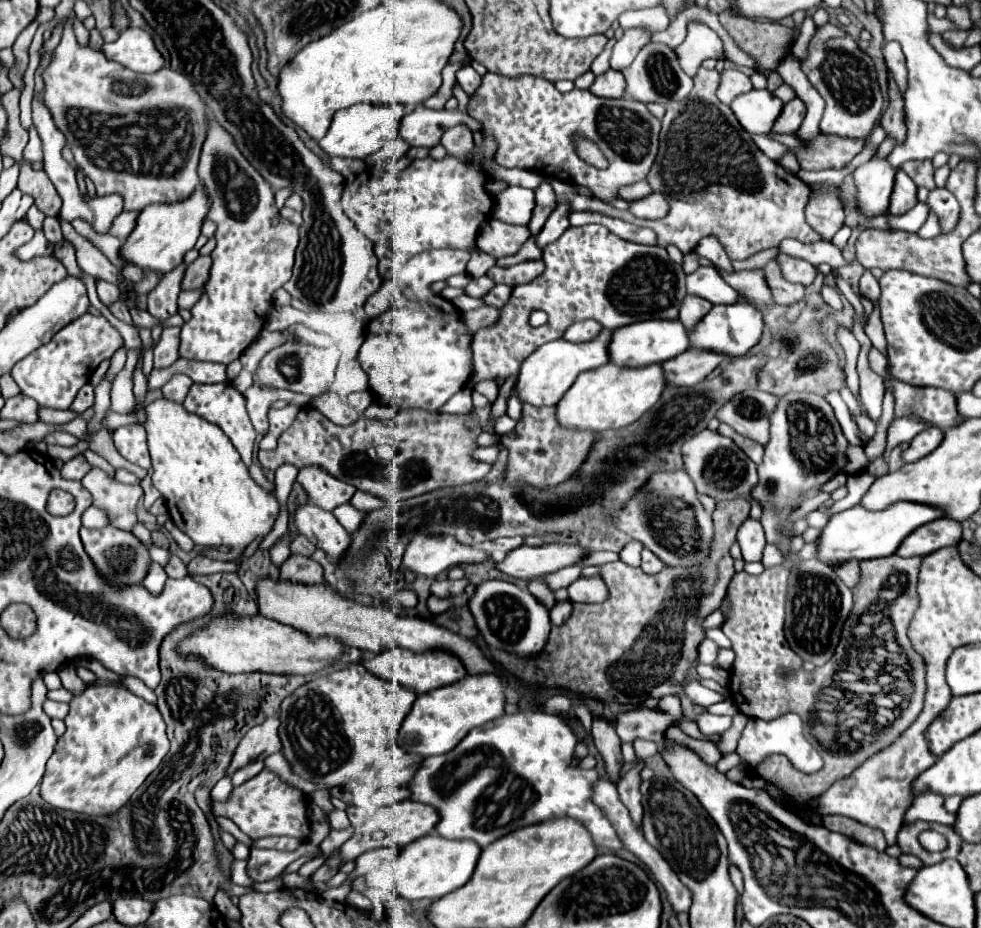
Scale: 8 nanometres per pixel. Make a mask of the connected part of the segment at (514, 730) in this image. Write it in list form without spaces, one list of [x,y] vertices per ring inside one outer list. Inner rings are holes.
[[[516,711],[512,715],[504,713],[502,717],[472,729],[452,751],[438,757],[422,759],[406,789],[410,791],[412,801],[432,805],[438,811],[440,821],[436,823],[436,833],[440,837],[456,841],[470,839],[478,843],[480,849],[484,849],[496,839],[508,835],[510,831],[542,821],[572,817],[590,831],[598,849],[616,853],[618,849],[624,849],[618,831],[614,829],[606,813],[592,801],[594,785],[600,779],[600,775],[596,769],[582,769],[572,763],[574,747],[576,735],[558,715],[548,715],[540,711]]]

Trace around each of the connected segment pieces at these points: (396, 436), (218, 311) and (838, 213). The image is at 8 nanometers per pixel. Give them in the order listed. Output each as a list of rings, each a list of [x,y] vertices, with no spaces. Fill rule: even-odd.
[[[302,407],[294,419],[294,423],[280,435],[278,447],[274,451],[258,451],[258,459],[264,469],[276,471],[278,465],[282,463],[292,463],[298,469],[304,465],[320,465],[324,471],[332,473],[332,477],[346,481],[354,485],[356,489],[376,495],[384,501],[402,501],[402,499],[412,499],[442,487],[458,487],[466,483],[474,483],[484,479],[492,465],[476,461],[474,451],[476,451],[476,439],[482,433],[482,427],[468,427],[466,425],[468,415],[448,415],[448,413],[424,413],[424,411],[398,411],[392,419],[388,421],[378,421],[378,419],[366,419],[360,417],[352,425],[336,425],[330,419],[326,419],[320,411],[314,407]],[[378,445],[392,445],[394,447],[394,461],[386,461],[378,457],[376,447]]]
[[[212,113],[206,115],[206,139],[200,149],[200,165],[198,175],[204,185],[204,193],[208,197],[208,219],[216,223],[216,249],[212,251],[212,269],[210,279],[204,285],[204,293],[198,303],[190,309],[192,319],[182,325],[180,333],[180,357],[198,359],[198,361],[214,361],[228,365],[238,359],[242,351],[256,339],[266,323],[266,313],[272,307],[272,295],[292,277],[294,251],[299,243],[298,225],[282,219],[278,209],[274,207],[274,191],[266,183],[266,179],[252,169],[244,155],[236,149],[232,135],[216,121]]]
[[[830,189],[812,191],[806,205],[806,221],[822,235],[822,239],[830,241],[844,223],[844,209],[836,193]]]

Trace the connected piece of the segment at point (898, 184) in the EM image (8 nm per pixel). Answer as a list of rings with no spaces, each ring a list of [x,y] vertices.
[[[898,169],[896,179],[894,179],[894,191],[890,197],[890,211],[892,213],[906,213],[916,203],[918,203],[918,199],[916,199],[914,181],[910,181],[910,177],[902,169]]]

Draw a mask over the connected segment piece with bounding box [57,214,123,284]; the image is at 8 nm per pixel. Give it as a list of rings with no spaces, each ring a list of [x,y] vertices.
[[[60,214],[57,215],[57,219],[63,238],[74,245],[78,266],[84,273],[115,284],[123,280],[121,270],[114,266],[98,248],[78,235],[70,223],[61,220]]]

